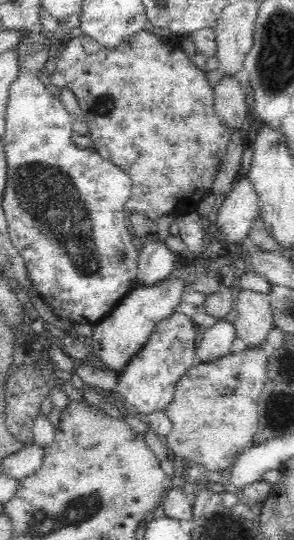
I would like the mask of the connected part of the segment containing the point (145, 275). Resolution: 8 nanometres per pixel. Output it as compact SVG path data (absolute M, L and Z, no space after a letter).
M148 241L137 259L137 286L154 285L174 269L174 255L164 241Z

